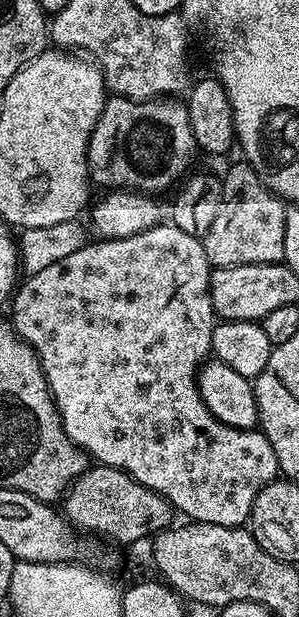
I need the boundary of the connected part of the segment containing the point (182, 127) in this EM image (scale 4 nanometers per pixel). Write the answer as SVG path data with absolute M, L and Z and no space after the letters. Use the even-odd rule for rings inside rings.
M112 95L103 105L103 113L97 118L97 126L93 126L93 134L87 147L87 174L95 180L103 190L130 190L144 194L159 194L175 179L188 171L191 159L197 156L193 126L189 126L189 114L186 103L175 98L157 100L127 100L124 96Z

